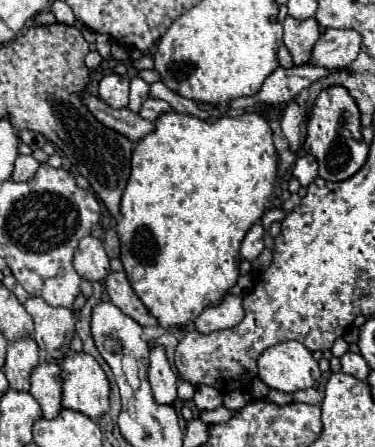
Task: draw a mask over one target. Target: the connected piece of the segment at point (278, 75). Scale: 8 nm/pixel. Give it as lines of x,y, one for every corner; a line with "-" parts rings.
293,66
293,68
277,68
261,86
257,96
253,98
237,98
231,102
231,108
237,110
251,110
253,104
257,102
267,102
267,104
281,104
285,106
291,102
303,88
309,88
315,80
329,76
339,70
329,70
321,66

